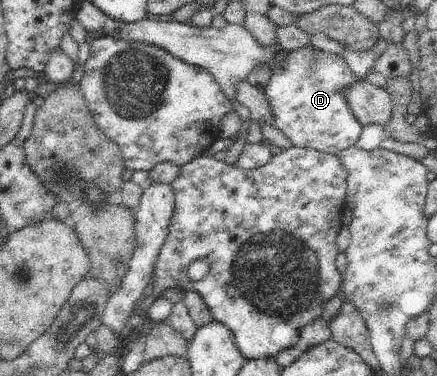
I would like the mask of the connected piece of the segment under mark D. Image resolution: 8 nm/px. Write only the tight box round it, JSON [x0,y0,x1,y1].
[258,43,363,155]

